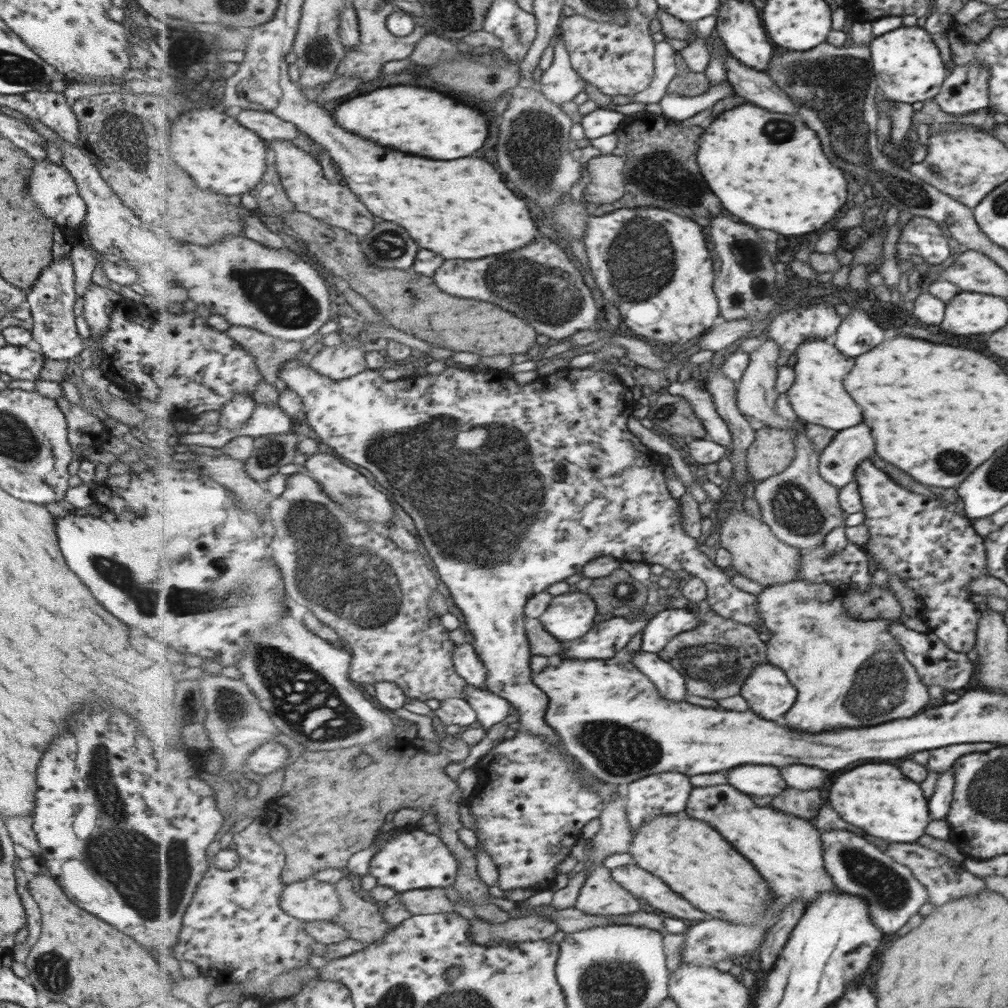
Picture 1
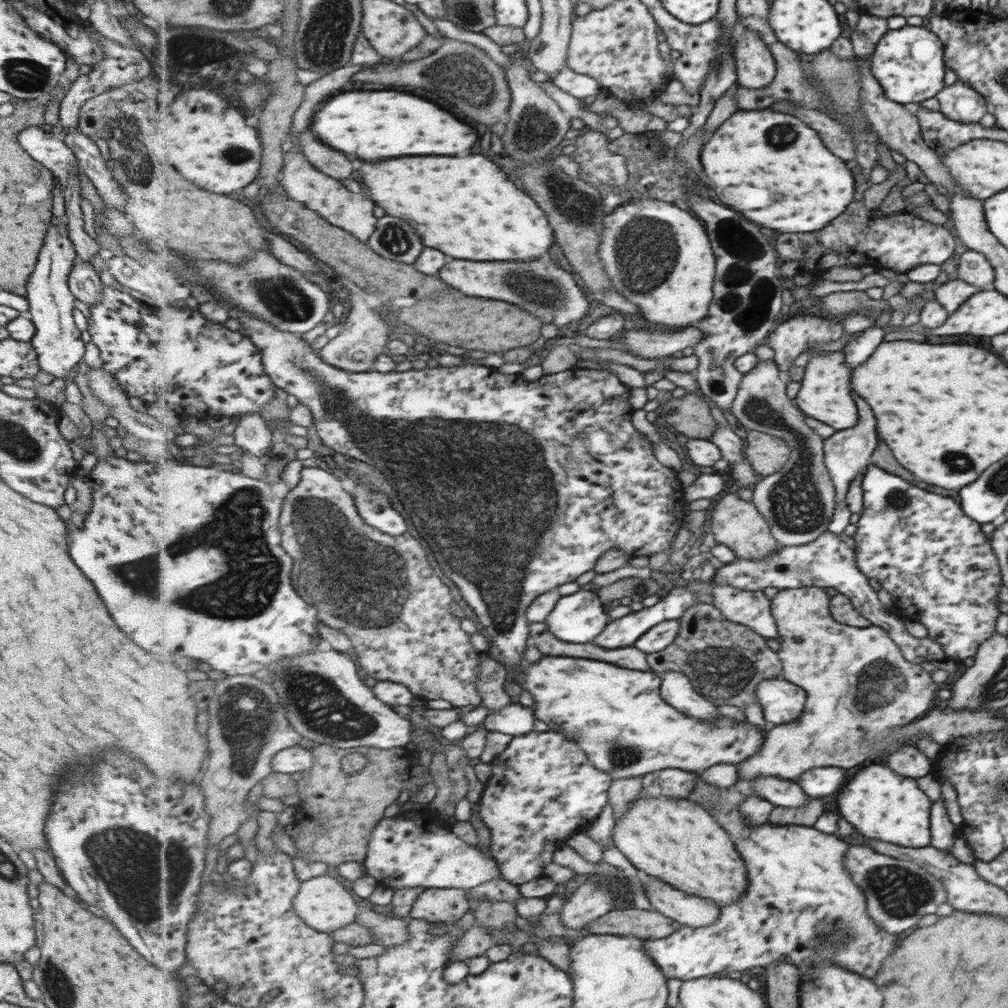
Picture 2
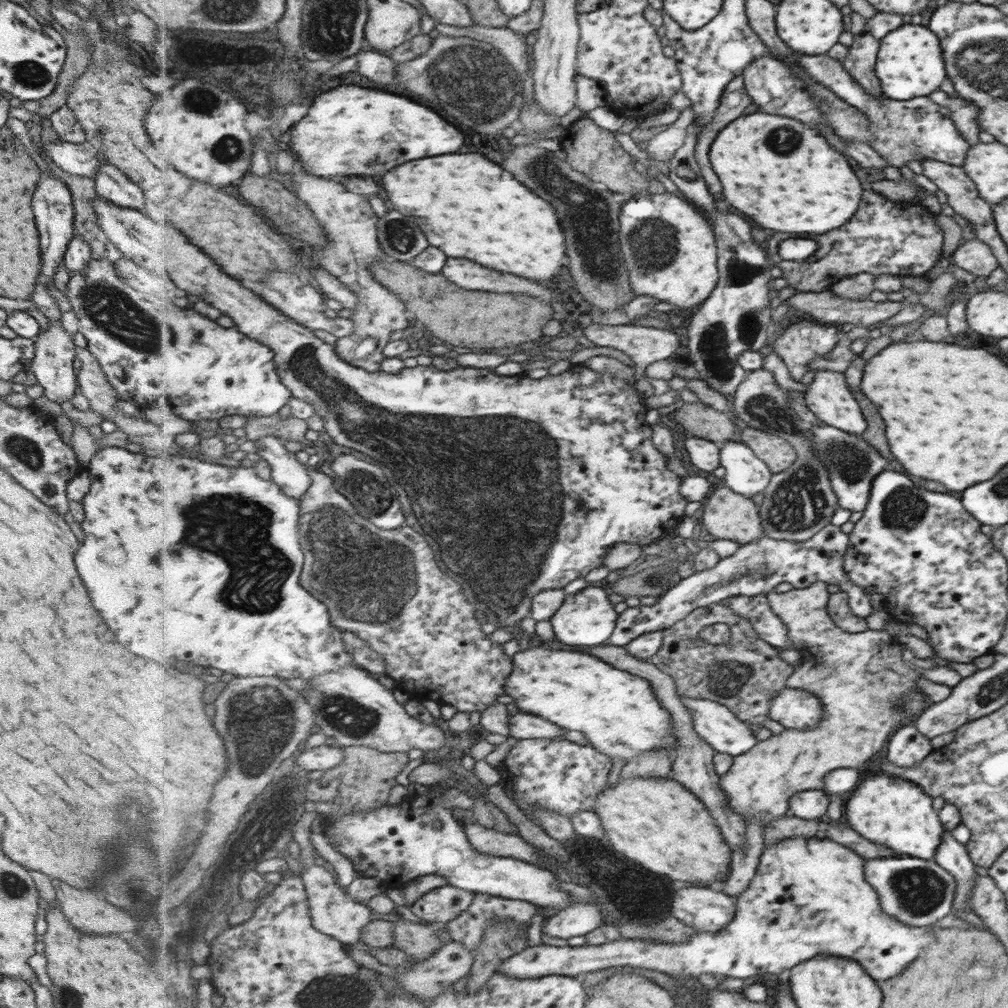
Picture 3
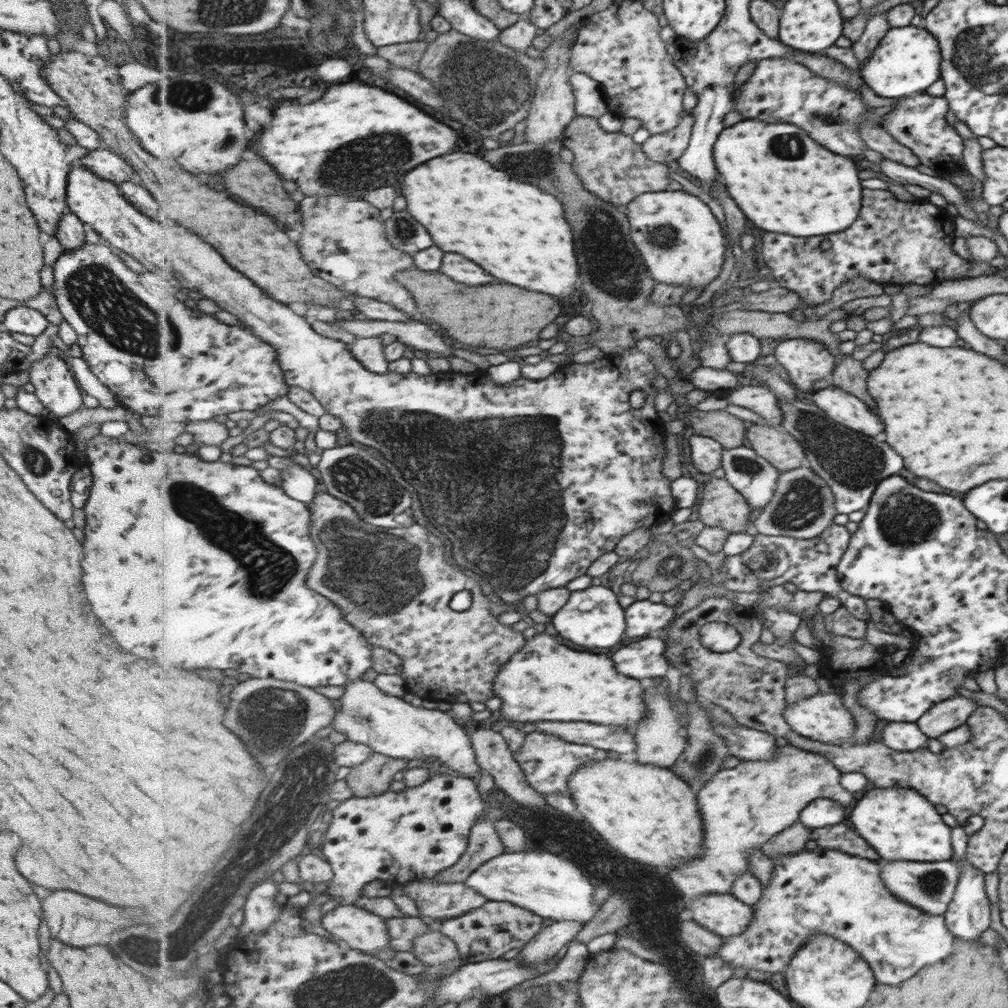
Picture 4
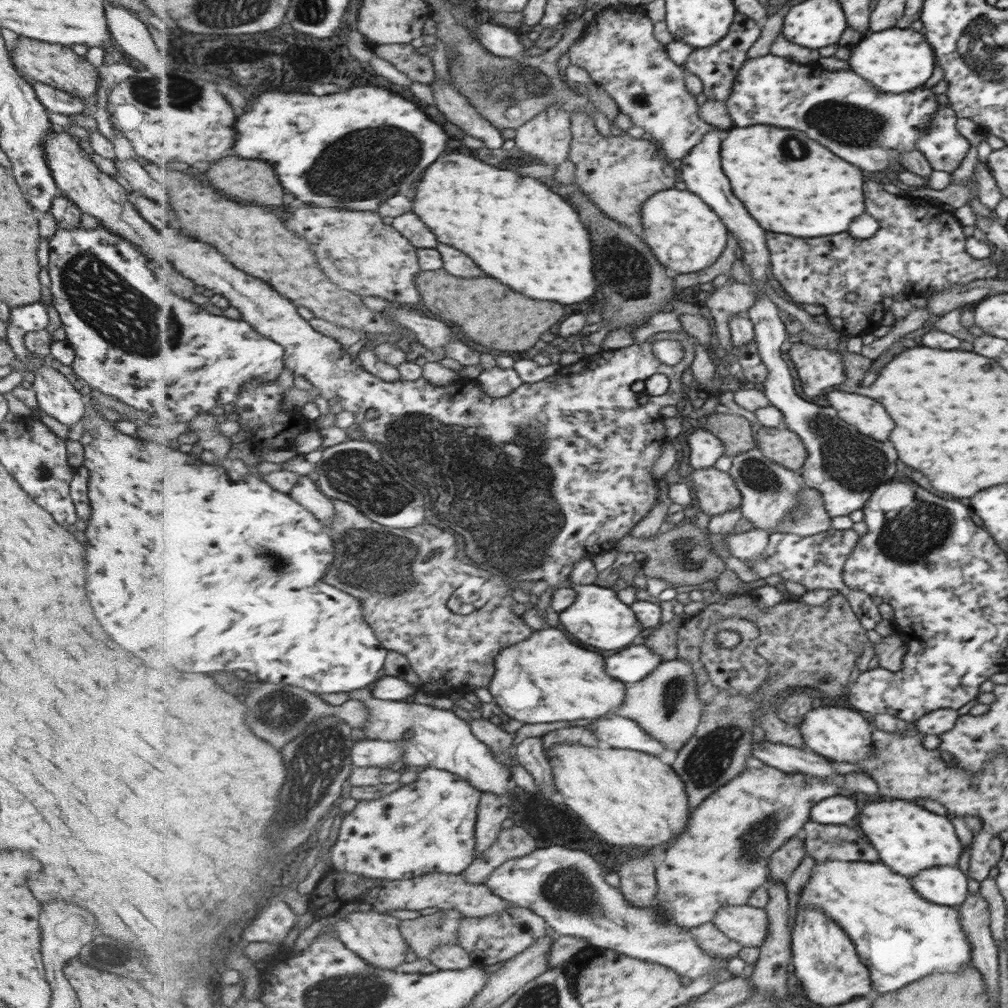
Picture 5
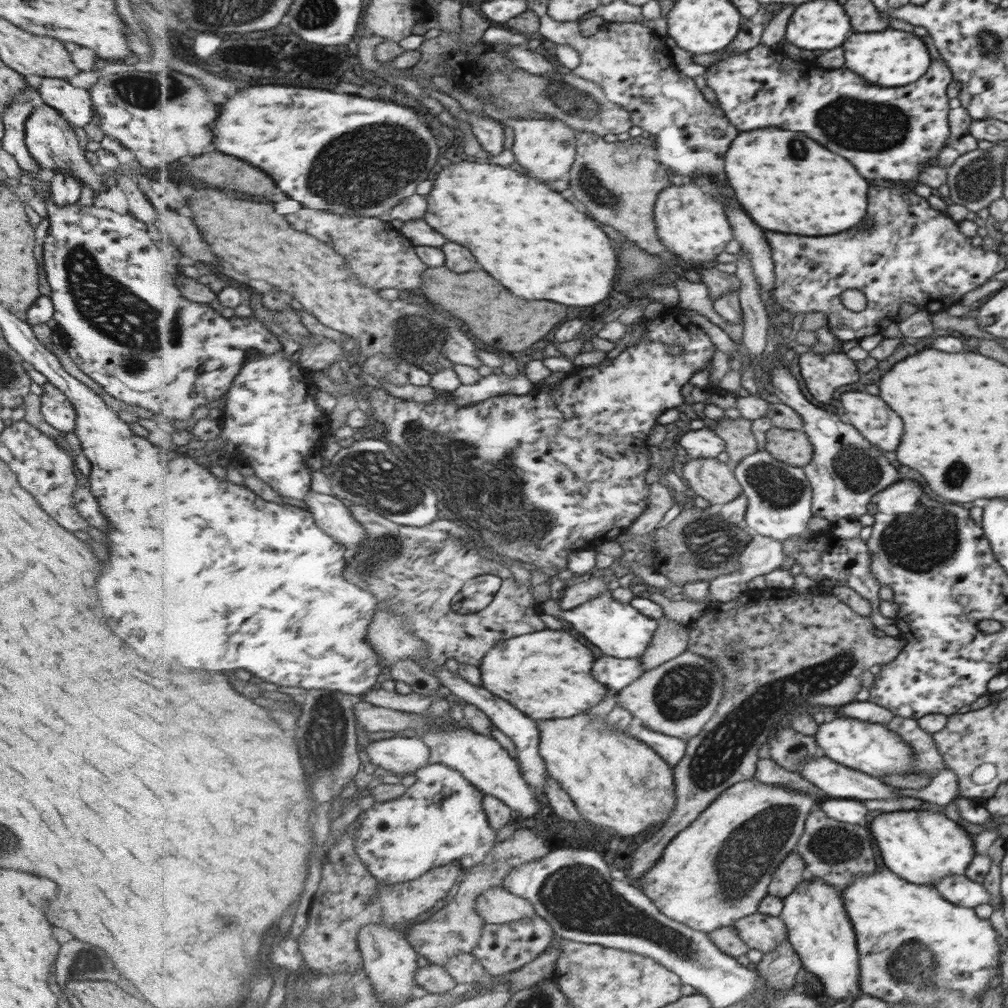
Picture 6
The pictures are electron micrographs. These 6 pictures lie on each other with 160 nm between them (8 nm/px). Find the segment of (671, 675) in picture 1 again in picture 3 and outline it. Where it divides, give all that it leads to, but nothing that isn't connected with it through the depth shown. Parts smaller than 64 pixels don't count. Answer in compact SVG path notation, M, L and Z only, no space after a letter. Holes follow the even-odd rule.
M680 695L692 714L696 731L719 752L739 755L759 744L751 728L730 708L709 699Z

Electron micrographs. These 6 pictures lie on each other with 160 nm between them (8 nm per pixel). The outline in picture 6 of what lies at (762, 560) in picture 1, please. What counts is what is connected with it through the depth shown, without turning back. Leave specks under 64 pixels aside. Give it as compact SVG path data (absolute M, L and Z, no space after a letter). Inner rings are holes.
M691 459L682 468L682 476L696 495L711 505L726 505L743 495L743 487L734 469L711 459Z

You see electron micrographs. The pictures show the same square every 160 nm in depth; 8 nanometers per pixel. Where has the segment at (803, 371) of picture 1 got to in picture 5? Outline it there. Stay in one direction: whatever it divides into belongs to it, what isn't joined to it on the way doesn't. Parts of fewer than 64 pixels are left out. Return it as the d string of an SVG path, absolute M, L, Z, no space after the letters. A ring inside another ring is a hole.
M843 391L830 392L825 400L843 421L857 428L860 433L871 436L873 440L887 440L893 422L879 402Z

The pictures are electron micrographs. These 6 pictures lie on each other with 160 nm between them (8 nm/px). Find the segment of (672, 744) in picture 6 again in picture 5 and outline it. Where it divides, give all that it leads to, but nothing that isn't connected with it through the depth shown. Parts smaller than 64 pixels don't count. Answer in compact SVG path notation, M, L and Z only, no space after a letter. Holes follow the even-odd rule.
M618 715L598 719L590 724L590 728L594 728L600 745L628 748L653 756L663 756L668 749L664 742L653 738L638 722Z

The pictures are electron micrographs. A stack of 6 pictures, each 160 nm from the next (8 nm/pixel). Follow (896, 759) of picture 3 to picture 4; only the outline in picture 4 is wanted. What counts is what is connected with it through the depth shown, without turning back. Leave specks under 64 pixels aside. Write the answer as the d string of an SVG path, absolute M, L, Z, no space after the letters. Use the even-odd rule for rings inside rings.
M888 722L880 733L883 744L903 752L923 748L928 742L928 737L913 722Z

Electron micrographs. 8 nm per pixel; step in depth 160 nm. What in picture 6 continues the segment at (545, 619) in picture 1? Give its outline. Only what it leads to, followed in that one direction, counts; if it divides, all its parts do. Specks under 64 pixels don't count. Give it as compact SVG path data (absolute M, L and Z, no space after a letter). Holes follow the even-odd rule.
M610 591L571 610L560 611L558 605L551 610L553 610L553 614L561 614L563 620L571 622L573 624L571 630L581 632L591 644L595 644L599 650L603 650L603 654L622 659L637 659L645 655L650 644L653 643L655 631L658 630L661 622L645 616L631 603L615 600Z

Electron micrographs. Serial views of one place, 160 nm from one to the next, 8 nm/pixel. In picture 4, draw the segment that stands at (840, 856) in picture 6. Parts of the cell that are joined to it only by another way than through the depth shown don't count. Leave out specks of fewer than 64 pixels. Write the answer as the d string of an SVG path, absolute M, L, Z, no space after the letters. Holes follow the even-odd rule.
M841 823L813 829L812 840L817 842L818 847L822 849L851 852L851 856L863 856L867 860L879 860L875 850L871 846L867 846L867 842L863 838L859 838L855 834L855 830L843 826Z

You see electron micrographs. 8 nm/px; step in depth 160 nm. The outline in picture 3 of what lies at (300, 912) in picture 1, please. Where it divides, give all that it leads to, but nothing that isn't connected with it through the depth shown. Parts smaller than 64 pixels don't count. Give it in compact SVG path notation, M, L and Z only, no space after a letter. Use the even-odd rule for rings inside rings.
M314 863L305 868L301 873L306 885L306 893L310 905L310 914L314 921L314 927L323 934L332 936L342 941L345 946L357 944L362 941L362 928L371 924L372 908L364 902L353 900L333 878L329 870L315 865Z

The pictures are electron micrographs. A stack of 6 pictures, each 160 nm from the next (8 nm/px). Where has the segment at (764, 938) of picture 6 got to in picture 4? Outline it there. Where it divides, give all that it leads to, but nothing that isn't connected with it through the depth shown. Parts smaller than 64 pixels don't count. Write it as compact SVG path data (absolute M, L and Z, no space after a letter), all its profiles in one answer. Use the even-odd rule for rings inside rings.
M731 893L703 895L685 907L690 910L693 921L723 938L745 934L755 920L754 908Z

